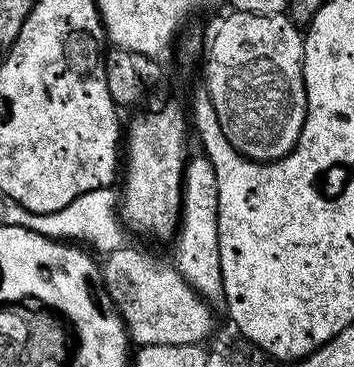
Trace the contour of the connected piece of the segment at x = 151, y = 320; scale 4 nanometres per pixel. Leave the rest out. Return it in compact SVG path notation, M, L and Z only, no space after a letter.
M125 247L107 254L102 261L102 286L120 314L129 338L141 345L198 345L212 333L213 310L192 289L175 264L155 265L136 249Z

